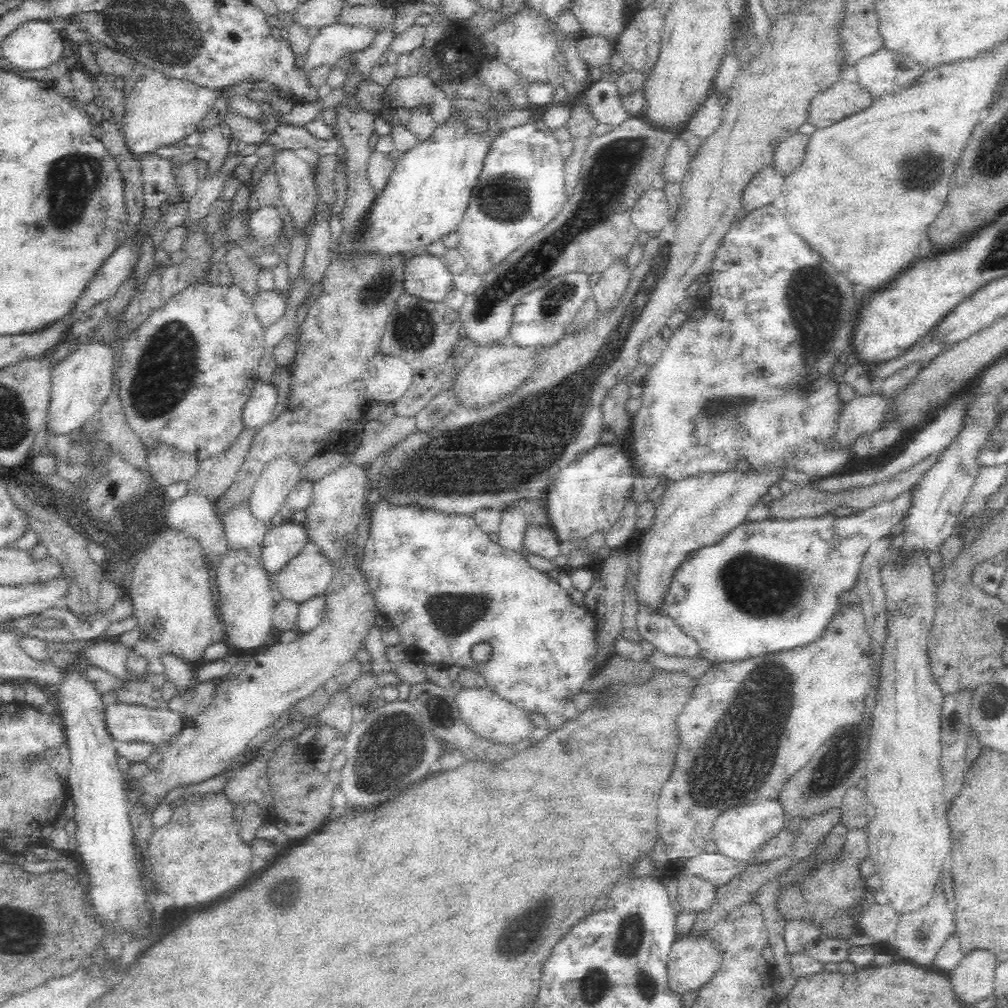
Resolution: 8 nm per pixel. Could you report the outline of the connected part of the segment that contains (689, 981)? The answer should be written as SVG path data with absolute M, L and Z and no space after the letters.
M686 934L672 946L667 966L668 990L675 995L697 991L716 972L720 960L709 938L690 938Z

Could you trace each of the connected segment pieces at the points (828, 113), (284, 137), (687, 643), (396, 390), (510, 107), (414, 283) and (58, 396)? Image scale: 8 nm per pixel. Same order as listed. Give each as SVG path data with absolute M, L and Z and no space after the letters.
M840 80L812 99L810 124L818 129L832 126L838 120L870 108L872 102L872 93L860 83Z
M290 124L278 126L266 142L271 142L278 149L295 151L297 148L308 148L320 157L325 154L334 154L340 144L340 140L335 137L320 138L314 135L306 125L292 126Z
M658 612L655 615L638 615L636 620L636 628L639 629L641 636L663 655L686 658L699 656L696 640L684 634L669 616Z
M397 355L374 356L362 374L369 403L394 403L400 399L413 382L413 367Z
M484 85L481 100L470 100L454 104L453 107L452 113L444 120L435 122L436 126L428 137L416 142L396 160L388 184L371 210L371 231L361 240L363 248L378 248L381 252L412 251L418 246L426 247L438 241L442 236L454 232L460 224L484 168L486 155L494 139L506 130L503 120L516 110L516 106L512 104L508 92L494 91Z
M430 253L408 259L404 279L405 292L424 300L443 301L454 288L453 275L440 256Z
M87 342L79 350L66 356L58 365L51 367L50 391L44 412L44 424L51 436L66 436L82 429L84 423L98 416L100 408L112 394L115 376L115 355L104 344Z

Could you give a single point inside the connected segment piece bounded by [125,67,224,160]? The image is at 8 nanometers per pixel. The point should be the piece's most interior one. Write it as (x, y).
(160, 109)

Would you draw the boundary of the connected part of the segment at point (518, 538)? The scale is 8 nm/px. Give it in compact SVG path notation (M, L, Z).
M514 506L503 512L499 526L499 543L506 548L525 551L525 538L529 524L524 507Z

